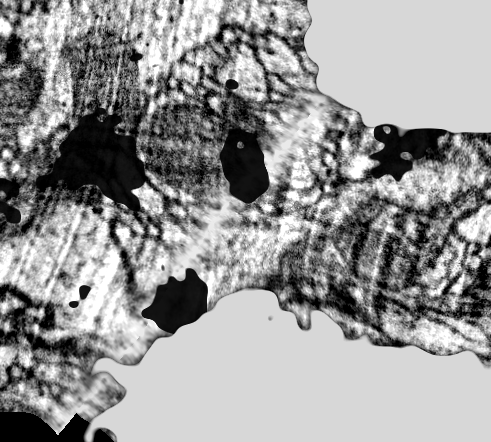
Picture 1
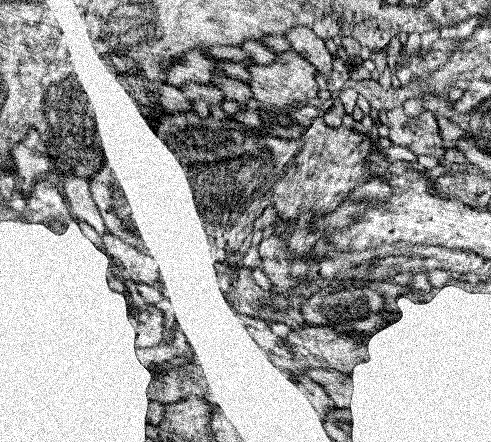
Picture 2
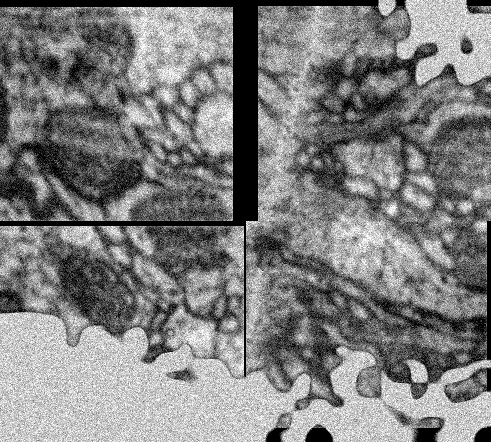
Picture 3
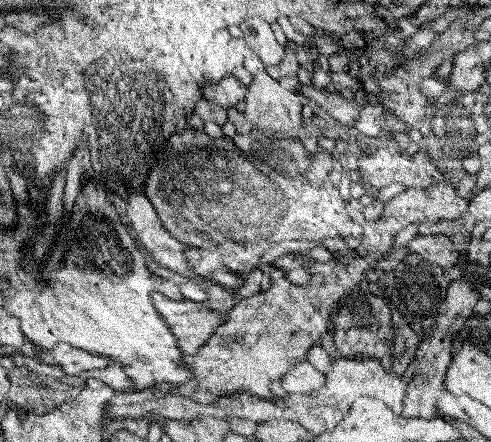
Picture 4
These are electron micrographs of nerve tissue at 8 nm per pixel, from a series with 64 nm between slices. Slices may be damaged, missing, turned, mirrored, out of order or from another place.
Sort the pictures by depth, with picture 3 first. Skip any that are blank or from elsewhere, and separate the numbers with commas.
3, 2, 4, 1

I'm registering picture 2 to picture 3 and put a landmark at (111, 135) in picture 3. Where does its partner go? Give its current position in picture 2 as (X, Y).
(128, 75)

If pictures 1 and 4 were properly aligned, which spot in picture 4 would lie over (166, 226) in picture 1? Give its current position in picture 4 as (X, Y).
(205, 285)

